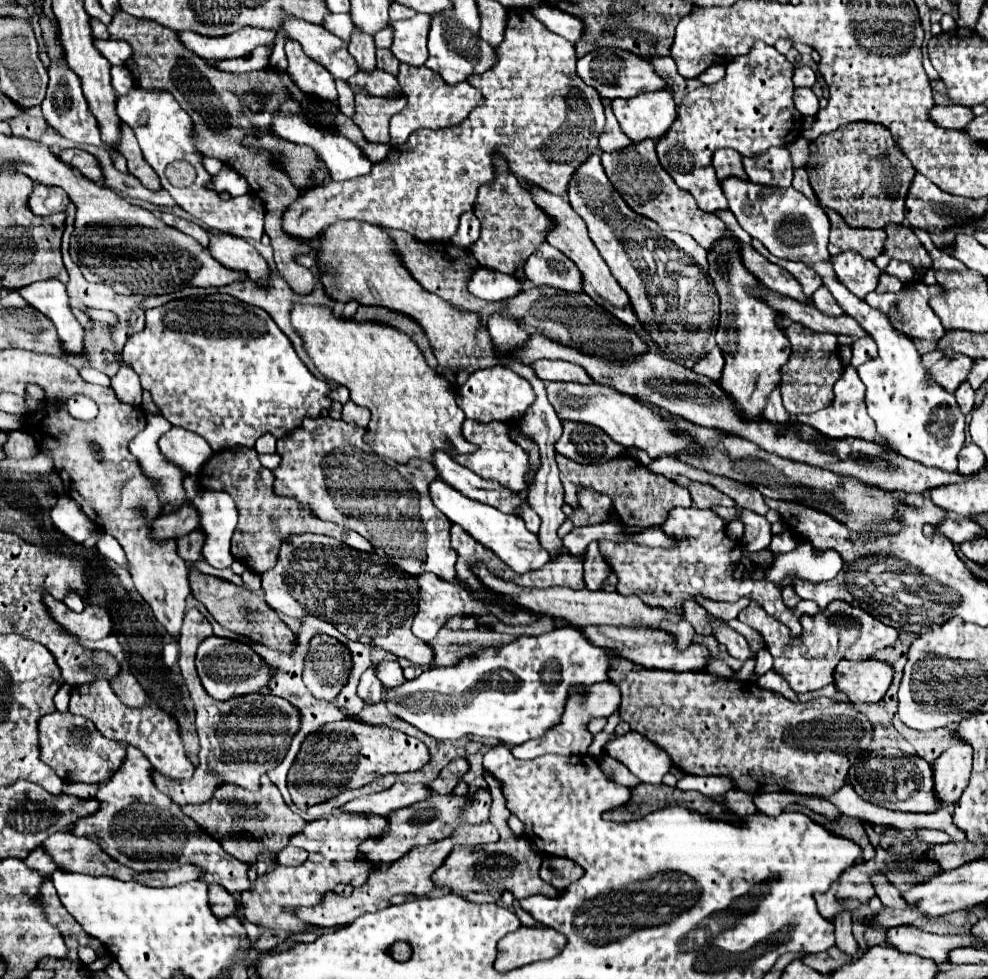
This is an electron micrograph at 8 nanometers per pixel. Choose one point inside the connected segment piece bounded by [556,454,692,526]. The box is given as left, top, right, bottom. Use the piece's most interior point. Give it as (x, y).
(642, 499)

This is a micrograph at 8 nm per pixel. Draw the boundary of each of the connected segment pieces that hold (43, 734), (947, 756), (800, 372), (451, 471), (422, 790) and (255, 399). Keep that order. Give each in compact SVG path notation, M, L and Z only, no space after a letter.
M52 712L40 720L40 758L64 780L64 782L88 782L98 784L110 780L126 758L126 748L120 742L108 740L96 732L96 726L72 712Z
M954 742L932 766L934 794L942 806L956 804L968 784L972 768L972 748Z
M794 322L786 328L786 338L792 344L792 354L790 354L788 364L784 366L782 382L780 382L780 394L782 394L784 408L792 416L796 416L796 414L812 414L812 412L818 412L818 410L830 406L834 400L832 386L844 370L840 358L838 358L836 336L818 334L818 332L808 330Z
M436 452L436 456L434 456L434 466L436 466L436 470L438 470L438 476L440 476L446 484L450 484L450 486L456 488L458 492L462 492L464 496L468 496L468 498L472 498L472 500L478 500L478 502L482 502L482 504L494 506L494 508L498 508L498 510L504 512L504 514L518 514L518 512L520 512L520 518L524 518L524 522L528 524L528 528L538 534L540 516L538 516L538 514L532 510L530 504L526 502L526 496L524 496L524 494L514 492L514 490L510 490L508 486L502 486L502 484L498 484L498 482L494 482L494 480L484 480L484 478L476 476L476 474L470 472L468 468L456 464L456 462L454 462L452 458L448 458L444 452Z
M394 784L392 788L388 788L384 792L360 796L360 798L340 806L340 810L348 812L348 814L386 816L388 812L404 808L408 804L414 804L416 800L424 800L430 794L432 792L428 792L428 788L424 784Z
M224 294L190 296L146 310L146 326L126 342L122 362L140 376L142 388L152 394L172 426L200 434L214 452L234 446L254 448L256 440L266 432L284 438L300 428L304 418L316 418L322 408L332 404L328 398L330 384L318 380L306 368L276 322L262 308L240 304L240 300Z

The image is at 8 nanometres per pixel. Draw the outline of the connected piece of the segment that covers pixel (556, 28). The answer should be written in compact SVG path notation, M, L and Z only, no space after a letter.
M540 4L540 6L530 6L528 8L532 12L532 16L536 20L540 20L550 32L576 42L580 38L580 20L576 20L576 16L568 16L566 12L560 12L558 8L552 8L548 4Z

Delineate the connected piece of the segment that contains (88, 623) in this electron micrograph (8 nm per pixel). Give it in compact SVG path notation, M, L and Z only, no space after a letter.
M44 596L44 604L60 620L60 626L78 640L102 640L112 634L112 618L104 606L86 606L82 614L76 614L64 602L52 600L52 596Z

